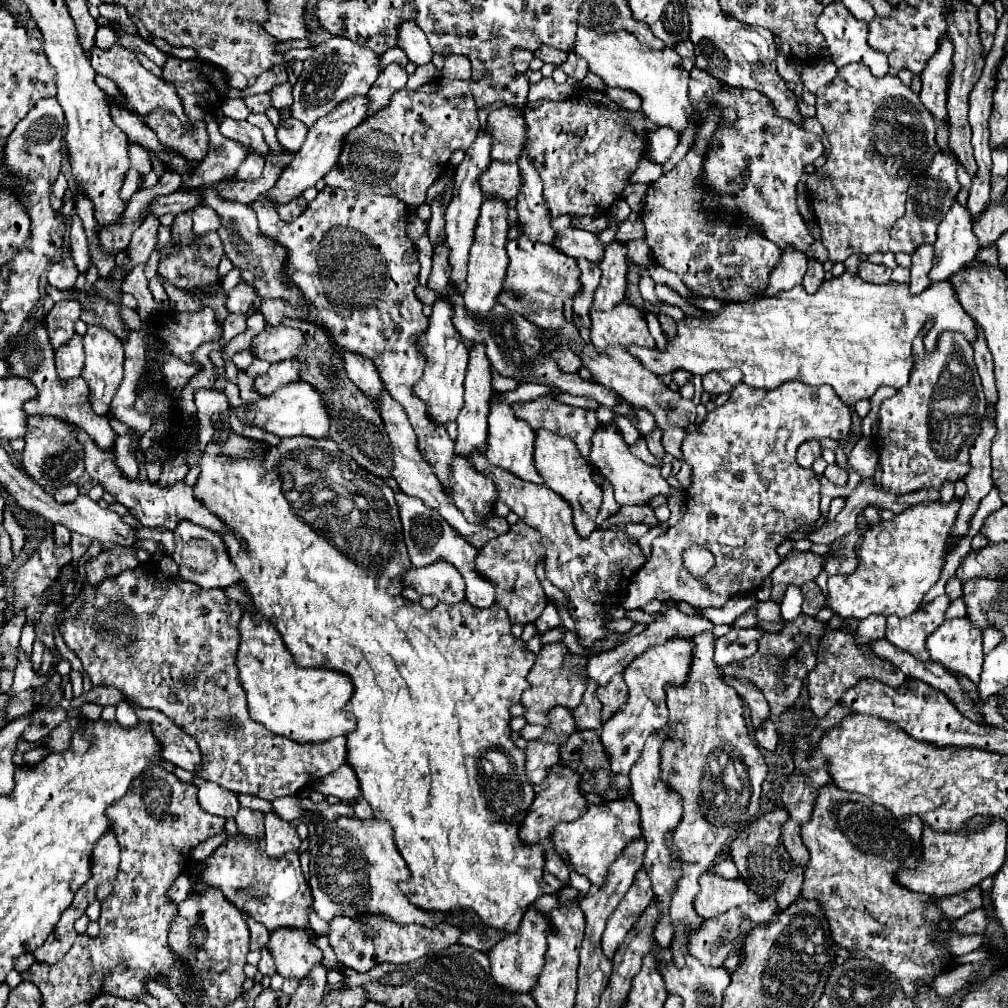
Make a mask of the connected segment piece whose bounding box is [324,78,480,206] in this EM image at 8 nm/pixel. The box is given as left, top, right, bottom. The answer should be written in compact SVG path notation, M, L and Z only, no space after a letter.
M440 78L420 90L402 88L392 96L388 108L364 120L346 136L338 166L326 176L332 188L396 196L408 206L420 206L426 190L446 170L454 150L468 148L480 130L476 104L468 80Z

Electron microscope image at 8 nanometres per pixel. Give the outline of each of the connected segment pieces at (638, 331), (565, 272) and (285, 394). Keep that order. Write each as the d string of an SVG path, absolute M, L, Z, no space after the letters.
M624 300L624 304L620 304L612 312L590 308L590 320L590 338L598 352L608 348L610 344L656 348L656 342L648 332L644 314L628 304L628 300Z
M524 234L518 240L508 240L506 244L510 264L504 278L504 290L508 292L530 292L540 290L550 296L560 296L560 300L574 300L580 294L580 268L574 258L564 256L550 244L532 242Z
M294 382L288 384L280 390L276 390L272 396L266 396L258 402L252 402L248 414L242 408L236 408L238 416L248 422L256 424L280 438L284 436L314 436L314 438L328 438L330 434L330 424L332 424L332 414L330 414L330 404L324 400L324 394L316 390L308 382Z

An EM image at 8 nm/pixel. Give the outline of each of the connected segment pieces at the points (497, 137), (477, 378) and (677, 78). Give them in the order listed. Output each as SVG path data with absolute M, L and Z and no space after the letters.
M498 108L488 116L488 130L494 136L492 142L492 160L518 162L524 140L526 140L526 122L522 108Z
M474 342L470 348L470 362L466 370L466 380L464 380L464 408L460 416L456 418L458 422L458 438L456 438L456 454L470 456L472 450L484 450L486 438L488 438L488 412L490 412L490 398L492 398L492 364L484 352L484 344Z
M578 28L576 44L572 46L574 54L582 56L588 62L590 72L600 76L606 86L626 88L636 92L642 98L642 112L660 126L670 126L678 132L686 128L690 120L698 122L692 102L688 98L688 72L680 64L680 56L672 50L650 50L636 40L630 32L610 32L600 34L594 28Z

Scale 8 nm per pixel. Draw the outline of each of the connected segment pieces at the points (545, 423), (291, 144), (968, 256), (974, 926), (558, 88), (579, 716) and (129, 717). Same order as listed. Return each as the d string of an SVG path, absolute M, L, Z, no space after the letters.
M544 396L532 402L516 402L514 412L520 420L526 420L532 430L546 428L572 438L580 454L588 458L590 438L598 426L596 414L592 410L566 406L556 402L552 396Z
M288 118L282 120L278 126L278 140L280 144L288 150L288 152L298 152L300 144L304 144L304 136L308 134L308 128L304 128L304 124L300 124L300 120L296 118Z
M954 200L952 208L938 226L938 240L934 244L936 258L930 272L932 282L948 280L954 272L968 266L976 258L978 244L972 226L974 222L968 206Z
M972 910L970 914L954 920L954 932L958 934L980 934L986 930L988 926L988 916L986 916L986 910Z
M542 78L538 84L530 84L528 102L540 102L540 100L560 102L568 100L572 94L574 90L570 84L556 84L552 78Z
M588 678L588 688L584 692L584 698L580 706L574 710L574 718L580 730L600 730L602 720L600 720L600 702L596 698L596 684Z
M122 700L122 702L116 706L116 720L118 720L118 724L122 724L122 726L130 726L130 724L136 722L134 706L132 706L128 700Z

